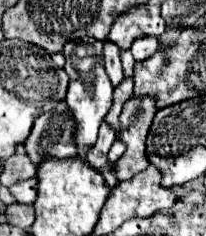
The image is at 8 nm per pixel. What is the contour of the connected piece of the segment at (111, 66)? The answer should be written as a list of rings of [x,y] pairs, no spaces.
[[[104,41],[104,55],[102,55],[102,59],[104,59],[104,67],[106,67],[106,73],[108,73],[110,81],[112,81],[112,85],[118,87],[122,83],[122,79],[124,79],[122,65],[120,65],[120,49],[110,45],[108,41]]]

